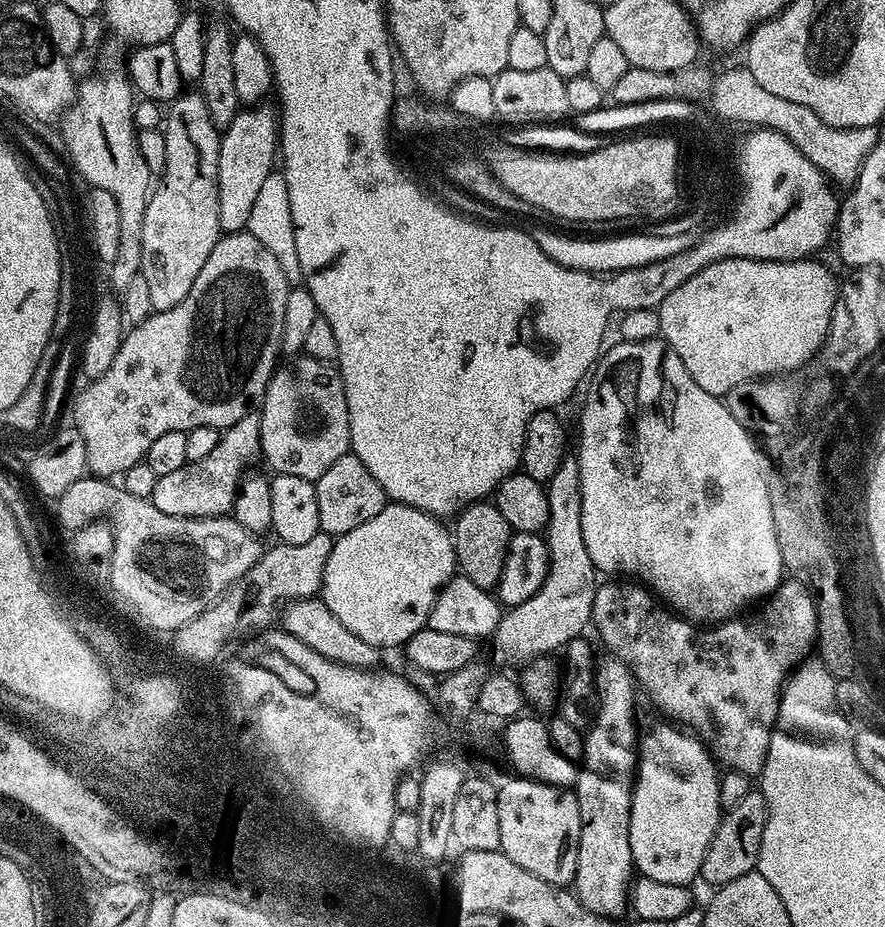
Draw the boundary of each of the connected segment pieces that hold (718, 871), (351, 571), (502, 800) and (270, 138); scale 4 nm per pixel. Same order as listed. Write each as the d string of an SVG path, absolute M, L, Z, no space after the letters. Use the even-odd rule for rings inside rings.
M758 790L748 792L746 798L738 802L738 806L727 809L721 815L718 830L702 858L699 879L712 884L711 886L719 886L753 871L758 862L758 854L762 846L762 830L766 830L767 817L768 807L763 794Z
M388 502L374 518L333 539L319 595L334 618L338 618L338 622L342 622L350 634L358 634L362 642L374 645L377 650L385 650L391 644L403 645L419 628L427 625L437 593L458 568L452 533L440 524L443 523L437 517L422 508Z
M513 775L512 780L502 783L496 789L498 802L498 834L500 835L499 851L510 858L522 870L542 878L553 886L568 886L576 879L578 866L578 842L582 818L578 810L578 798L575 791L566 788L555 788L537 780L526 780L523 776Z
M241 107L230 126L223 129L220 137L220 157L218 158L218 222L221 233L242 232L247 229L250 210L262 190L262 182L273 175L272 163L278 160L278 112L272 108Z

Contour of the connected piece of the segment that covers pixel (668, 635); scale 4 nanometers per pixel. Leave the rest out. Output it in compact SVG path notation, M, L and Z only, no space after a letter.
M785 579L776 591L755 609L755 611L757 610L756 616L740 614L735 618L729 618L717 623L715 626L704 626L701 628L697 627L695 623L673 614L651 591L643 591L633 590L628 596L599 596L598 593L594 592L591 623L594 626L596 624L596 628L604 638L605 644L612 650L611 655L617 660L623 660L628 665L628 669L632 671L635 683L643 691L645 688L652 695L653 702L668 715L665 717L671 718L673 721L679 722L681 725L687 726L692 730L700 730L696 728L708 728L713 723L710 748L714 753L715 759L721 765L728 768L736 768L738 771L744 772L753 778L759 777L760 771L764 768L764 759L770 746L772 728L776 724L776 715L778 714L778 706L780 705L780 693L783 689L784 681L788 679L793 669L807 657L804 655L808 651L812 652L814 648L814 641L816 640L816 601L813 593L810 591L809 585L804 582L803 584L799 584L796 580Z

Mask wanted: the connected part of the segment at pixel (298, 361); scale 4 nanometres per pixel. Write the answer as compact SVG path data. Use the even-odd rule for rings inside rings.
M297 354L285 359L273 372L268 389L262 397L264 405L258 408L260 413L260 451L276 474L298 474L303 480L315 480L339 456L345 455L350 448L350 422L344 383L339 371L329 361L319 360L307 354Z

